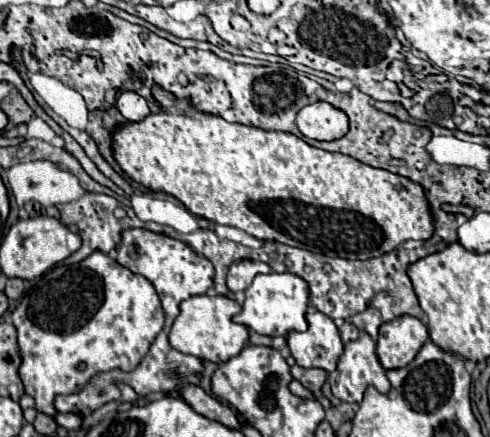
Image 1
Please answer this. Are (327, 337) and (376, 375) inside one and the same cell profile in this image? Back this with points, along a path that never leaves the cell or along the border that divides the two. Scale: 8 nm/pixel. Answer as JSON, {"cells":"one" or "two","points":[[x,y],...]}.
{"cells":"two","points":[[329,373],[332,373],[336,369],[338,360],[340,359],[340,356],[343,354],[344,345]]}

